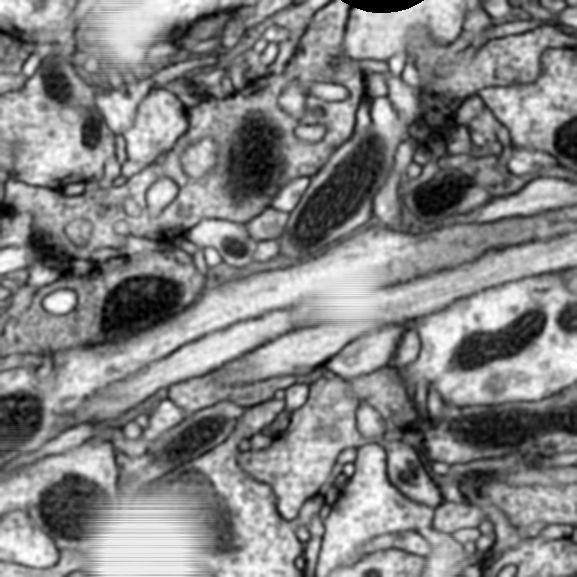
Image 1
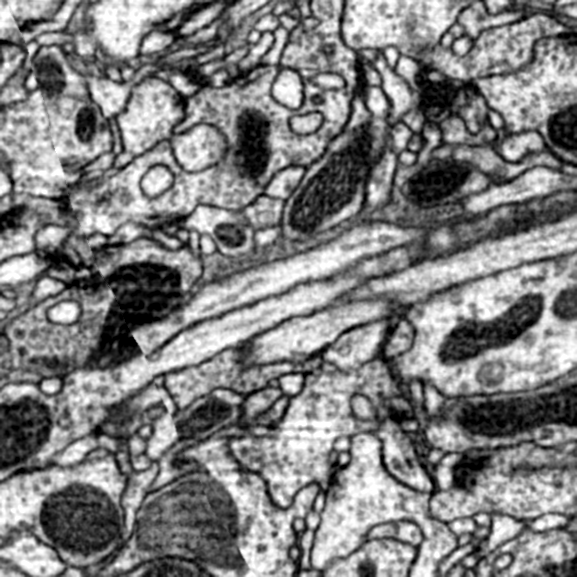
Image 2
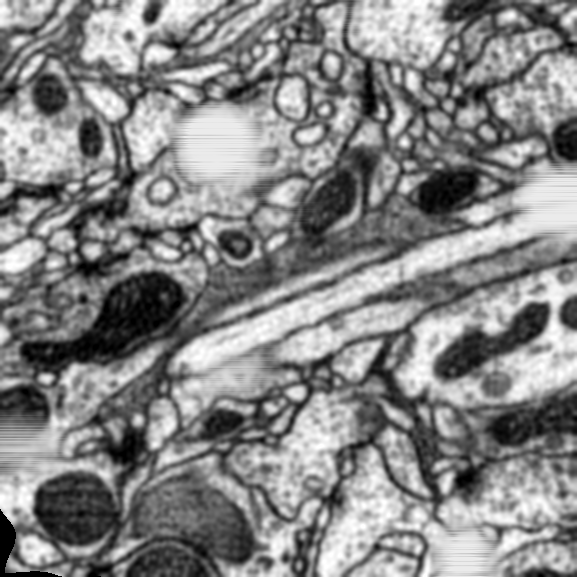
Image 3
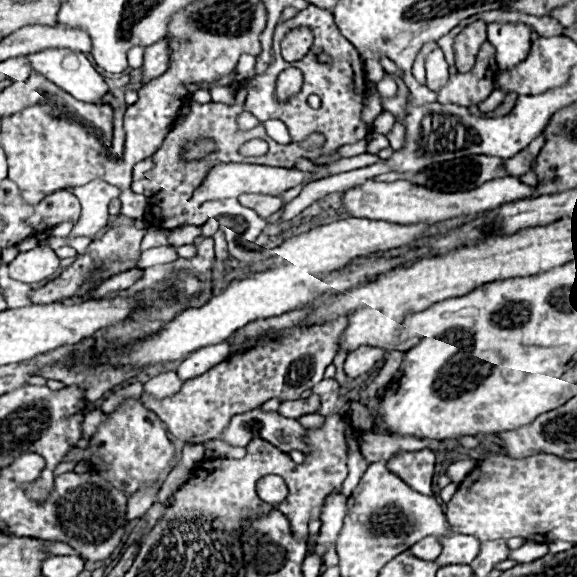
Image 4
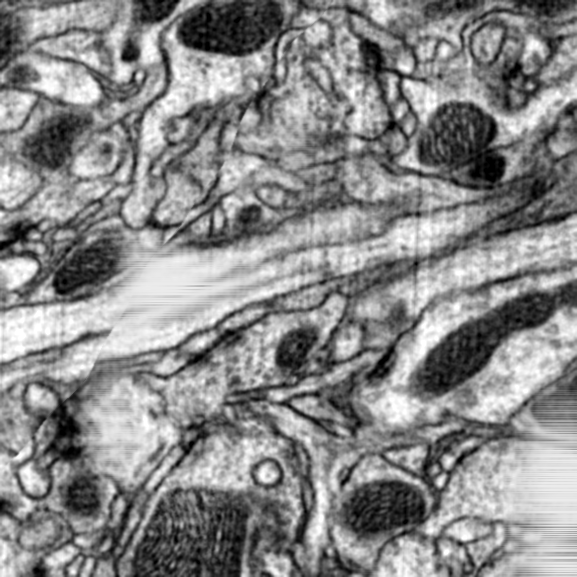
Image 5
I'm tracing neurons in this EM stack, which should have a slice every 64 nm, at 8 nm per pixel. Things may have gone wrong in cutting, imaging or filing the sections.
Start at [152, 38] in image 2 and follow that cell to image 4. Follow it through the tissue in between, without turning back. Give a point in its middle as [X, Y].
[135, 55]

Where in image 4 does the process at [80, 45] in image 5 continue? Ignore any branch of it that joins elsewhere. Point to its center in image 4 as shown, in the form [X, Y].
[32, 39]

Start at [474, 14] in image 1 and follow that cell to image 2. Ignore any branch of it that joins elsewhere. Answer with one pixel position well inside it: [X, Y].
[475, 19]

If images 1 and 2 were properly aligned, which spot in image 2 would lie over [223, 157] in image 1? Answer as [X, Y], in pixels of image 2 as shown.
[218, 146]

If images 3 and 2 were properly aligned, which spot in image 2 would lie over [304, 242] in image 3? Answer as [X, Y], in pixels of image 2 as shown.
[299, 231]

